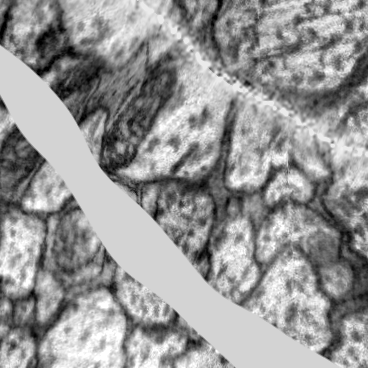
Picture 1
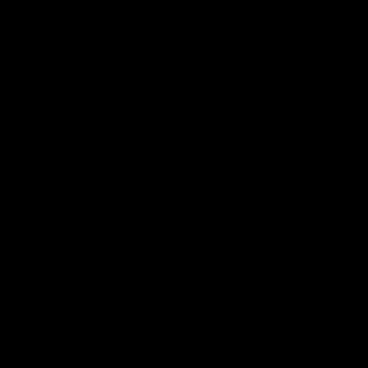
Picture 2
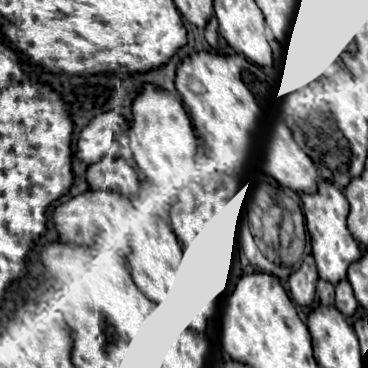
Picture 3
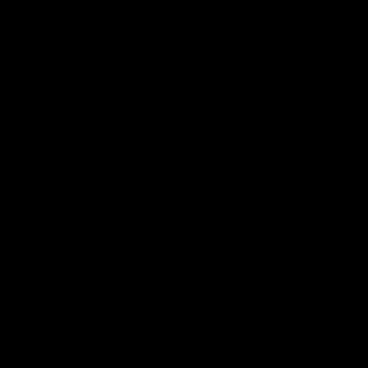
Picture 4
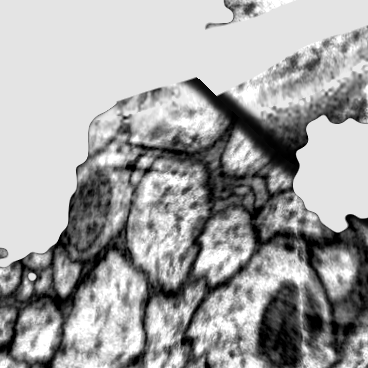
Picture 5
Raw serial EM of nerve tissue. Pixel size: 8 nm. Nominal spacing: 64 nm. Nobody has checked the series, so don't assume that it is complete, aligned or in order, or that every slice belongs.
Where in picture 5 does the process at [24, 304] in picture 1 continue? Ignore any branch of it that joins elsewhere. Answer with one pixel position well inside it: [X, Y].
[46, 280]

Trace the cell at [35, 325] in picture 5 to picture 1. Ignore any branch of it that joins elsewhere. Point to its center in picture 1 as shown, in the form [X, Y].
[18, 351]

